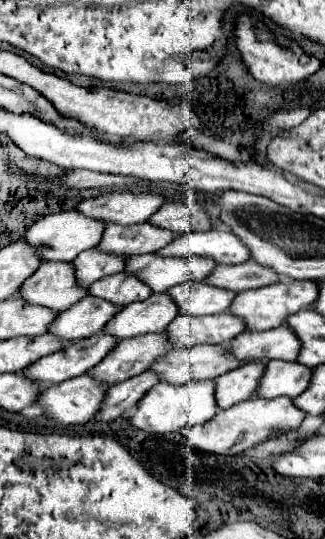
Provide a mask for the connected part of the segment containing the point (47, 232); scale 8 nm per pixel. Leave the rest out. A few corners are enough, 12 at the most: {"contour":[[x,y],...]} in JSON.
{"contour":[[68,212],[40,218],[22,240],[42,262],[72,262],[104,224]]}

